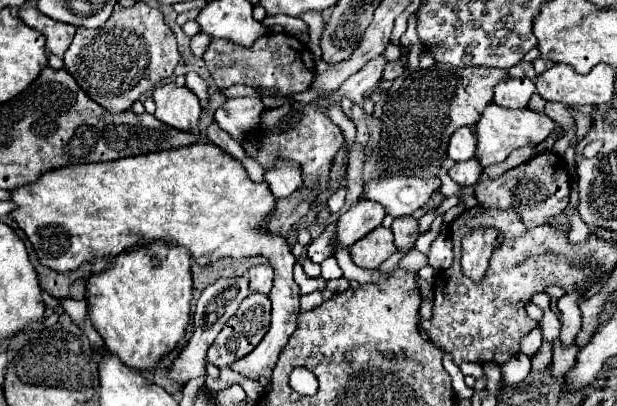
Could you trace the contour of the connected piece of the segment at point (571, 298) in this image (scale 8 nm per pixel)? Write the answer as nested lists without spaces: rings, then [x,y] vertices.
[[[577,286],[573,292],[567,292],[565,296],[559,298],[557,306],[561,310],[561,342],[565,346],[575,342],[577,332],[581,330],[581,310],[579,310],[579,300],[585,294],[585,288]]]

